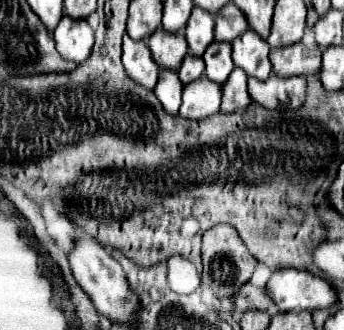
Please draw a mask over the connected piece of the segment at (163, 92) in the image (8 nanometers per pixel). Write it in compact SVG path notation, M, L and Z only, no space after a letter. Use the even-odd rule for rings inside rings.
M162 69L160 77L158 77L158 83L154 87L154 93L170 115L178 115L180 97L182 97L182 83L180 83L176 71Z

